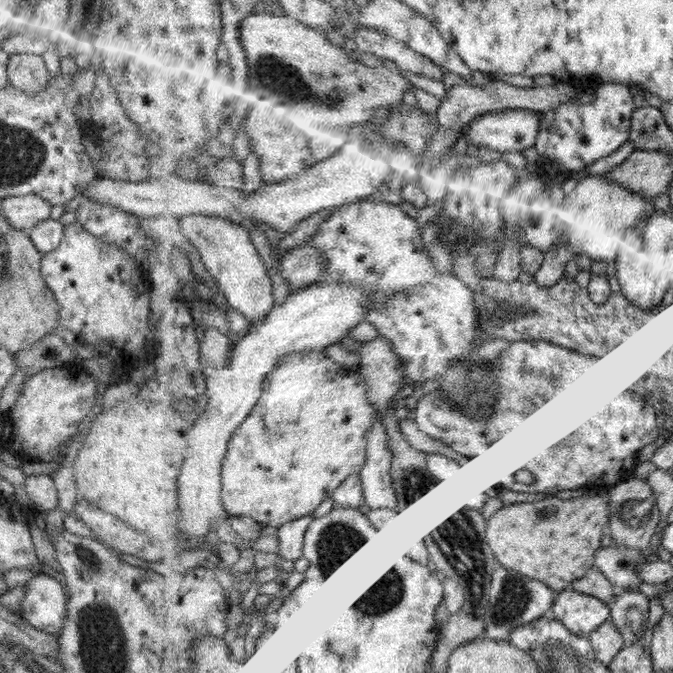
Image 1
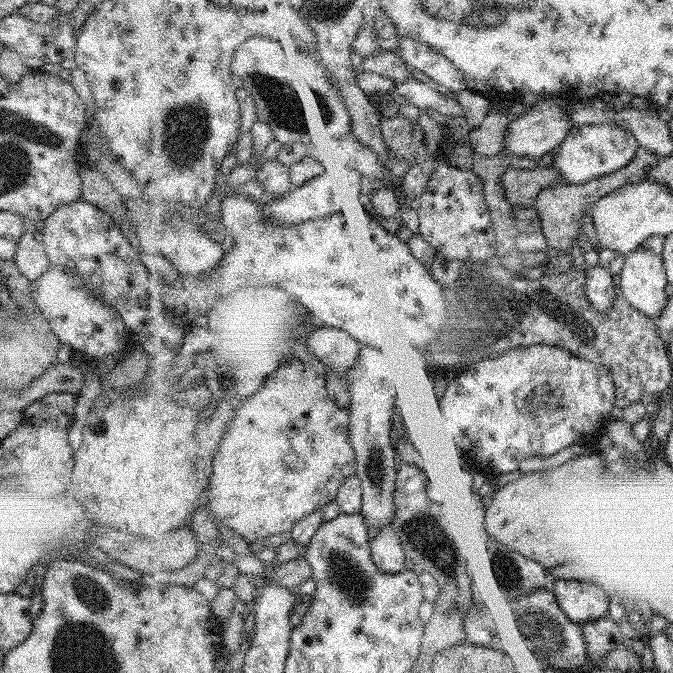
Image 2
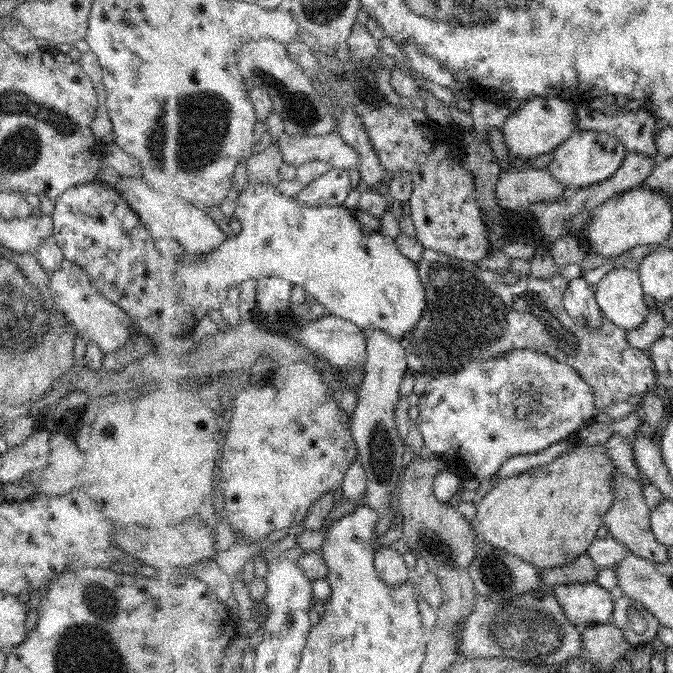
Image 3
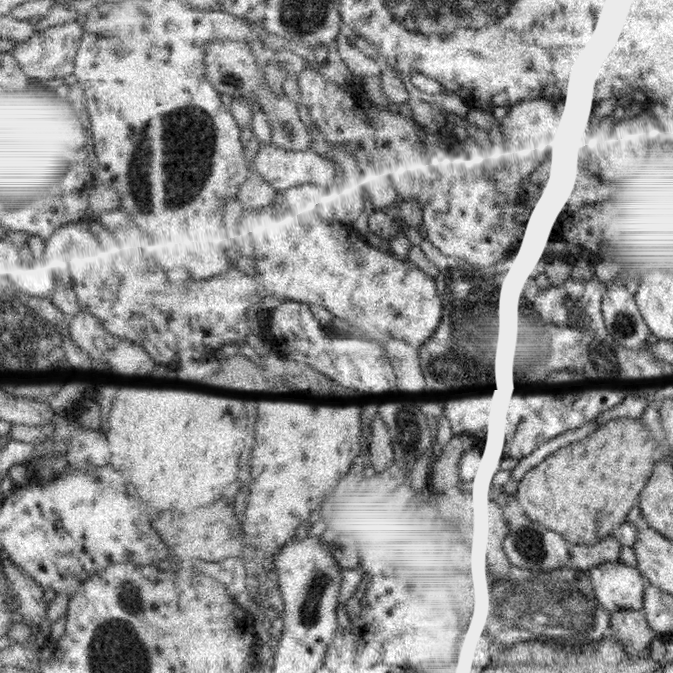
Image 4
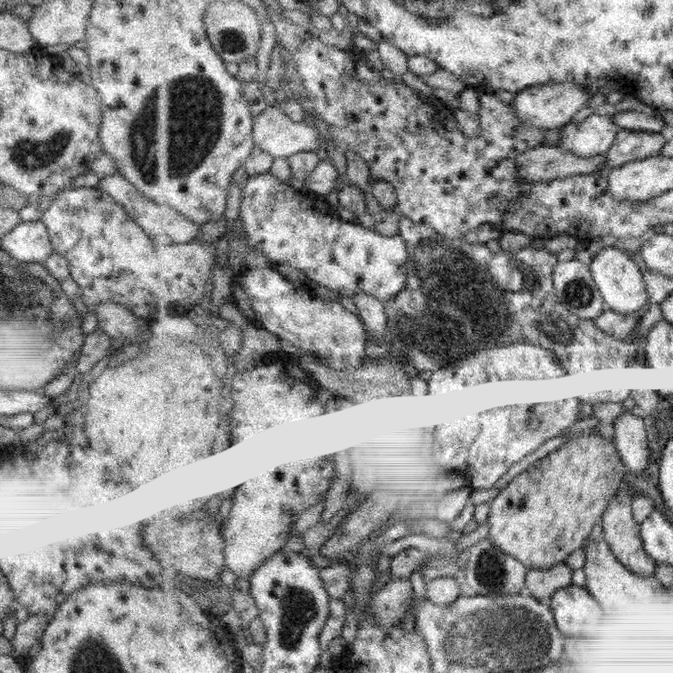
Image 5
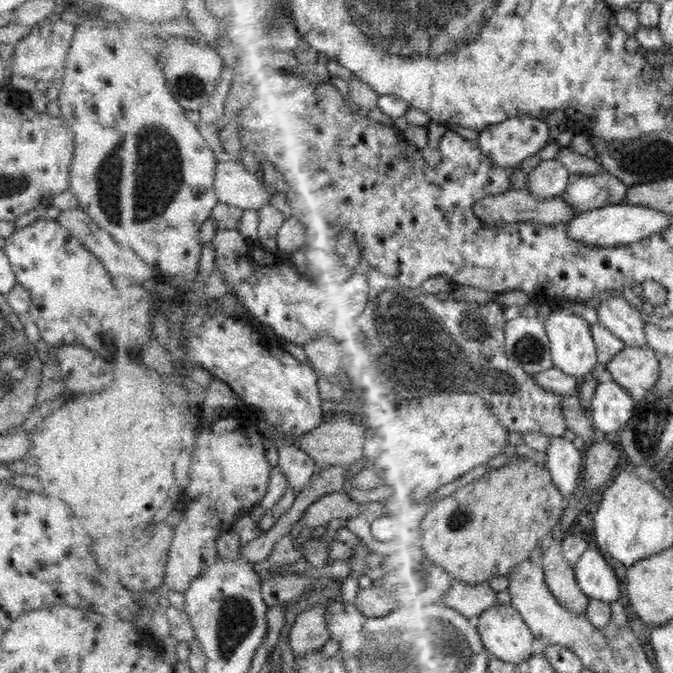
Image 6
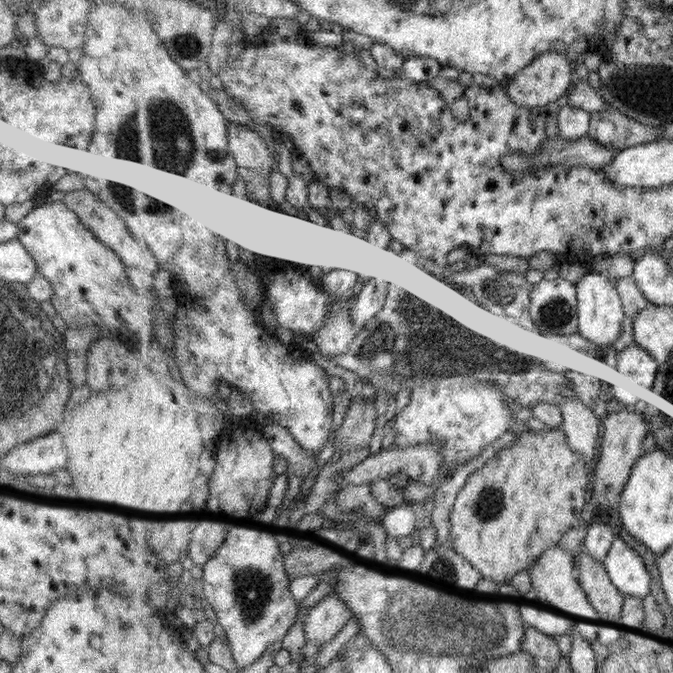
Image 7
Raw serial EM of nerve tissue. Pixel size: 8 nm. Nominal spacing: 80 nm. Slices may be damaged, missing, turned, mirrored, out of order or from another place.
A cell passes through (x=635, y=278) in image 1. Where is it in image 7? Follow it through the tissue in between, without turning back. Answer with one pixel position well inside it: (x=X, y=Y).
(x=601, y=312)

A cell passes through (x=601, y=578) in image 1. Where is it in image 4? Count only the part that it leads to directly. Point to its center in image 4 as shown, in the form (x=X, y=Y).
(x=584, y=557)

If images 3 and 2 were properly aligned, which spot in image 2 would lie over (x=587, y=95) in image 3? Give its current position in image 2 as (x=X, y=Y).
(x=587, y=90)

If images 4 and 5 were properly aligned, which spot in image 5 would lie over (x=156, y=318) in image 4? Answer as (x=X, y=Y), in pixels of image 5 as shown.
(x=137, y=280)

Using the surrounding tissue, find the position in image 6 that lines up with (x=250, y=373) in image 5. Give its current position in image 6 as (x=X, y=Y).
(x=207, y=426)

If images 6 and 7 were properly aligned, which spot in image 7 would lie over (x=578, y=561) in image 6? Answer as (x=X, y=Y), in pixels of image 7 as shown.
(x=611, y=547)

